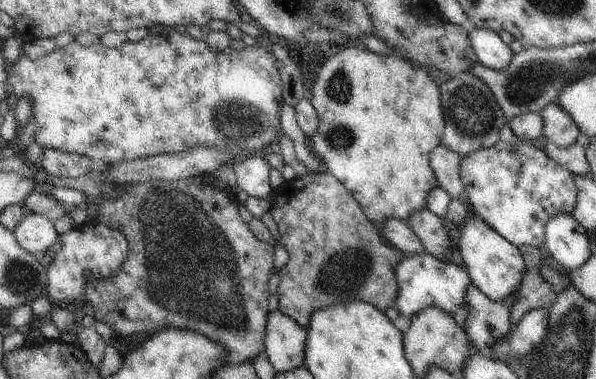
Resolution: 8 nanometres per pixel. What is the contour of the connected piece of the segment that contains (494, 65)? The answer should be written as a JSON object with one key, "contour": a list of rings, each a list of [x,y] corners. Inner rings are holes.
{"contour":[[[475,28],[468,34],[472,52],[484,66],[494,70],[504,68],[512,58],[512,50],[503,35],[488,29]]]}

